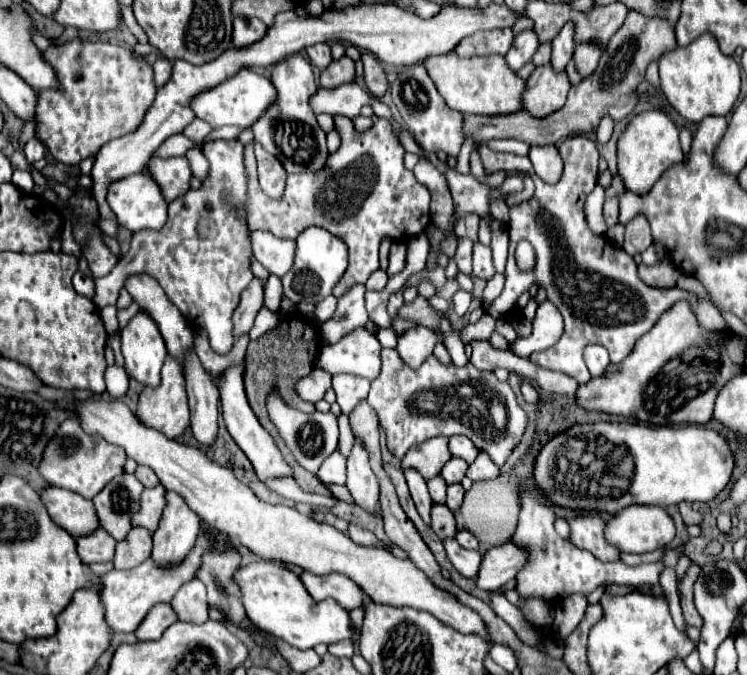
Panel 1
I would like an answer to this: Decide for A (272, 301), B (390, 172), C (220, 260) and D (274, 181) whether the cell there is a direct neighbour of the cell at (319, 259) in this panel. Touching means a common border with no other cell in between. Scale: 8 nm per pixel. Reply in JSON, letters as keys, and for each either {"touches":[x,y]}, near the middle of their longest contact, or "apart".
{"A":{"touches":[282,285]},"B":{"touches":[342,240]},"C":"apart","D":"apart"}

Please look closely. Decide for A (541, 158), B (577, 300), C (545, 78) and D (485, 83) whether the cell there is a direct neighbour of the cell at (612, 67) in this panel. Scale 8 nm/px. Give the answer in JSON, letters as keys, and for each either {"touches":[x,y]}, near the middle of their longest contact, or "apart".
{"A":{"touches":[542,145]},"B":{"touches":[575,133]},"C":{"touches":[551,112]},"D":{"touches":[493,114]}}

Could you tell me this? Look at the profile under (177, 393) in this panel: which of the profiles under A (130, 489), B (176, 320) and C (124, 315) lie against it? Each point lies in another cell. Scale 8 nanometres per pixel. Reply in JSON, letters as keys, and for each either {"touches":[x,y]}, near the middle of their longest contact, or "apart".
{"A":"apart","B":{"touches":[175,358]},"C":"apart"}

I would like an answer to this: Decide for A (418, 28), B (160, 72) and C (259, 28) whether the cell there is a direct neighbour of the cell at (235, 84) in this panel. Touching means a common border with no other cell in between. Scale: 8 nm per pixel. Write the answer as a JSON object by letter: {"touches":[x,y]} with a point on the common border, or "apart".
{"A":{"touches":[212,87]},"B":"apart","C":"apart"}

